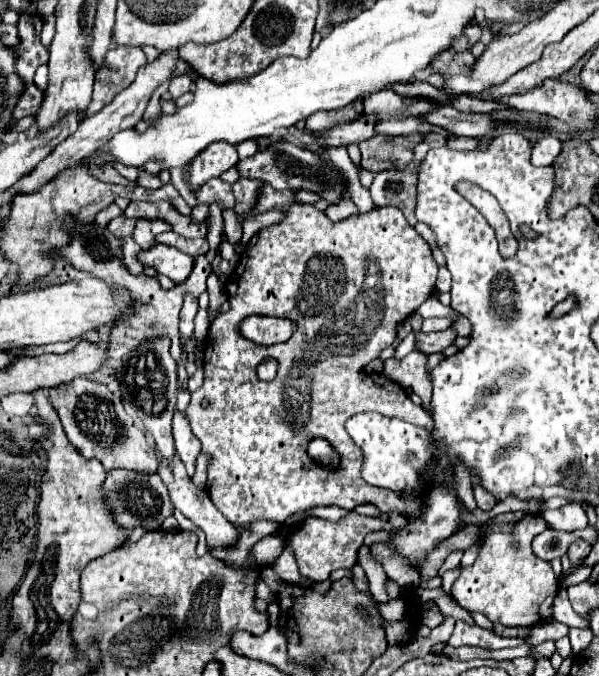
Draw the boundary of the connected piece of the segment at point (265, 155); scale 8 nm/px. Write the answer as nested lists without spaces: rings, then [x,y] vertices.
[[[278,142],[278,144],[270,144],[266,148],[258,150],[256,156],[240,160],[238,170],[244,178],[256,178],[256,180],[268,182],[276,190],[294,190],[294,192],[296,190],[308,190],[308,192],[314,192],[322,200],[326,200],[328,204],[338,204],[342,198],[348,198],[346,180],[330,160],[318,156],[316,152],[294,146],[290,142]]]

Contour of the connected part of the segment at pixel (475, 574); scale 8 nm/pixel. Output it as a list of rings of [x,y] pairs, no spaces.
[[[526,514],[510,534],[492,532],[484,534],[480,556],[472,566],[462,568],[460,578],[454,582],[452,598],[468,612],[482,612],[490,622],[504,626],[532,628],[552,618],[552,604],[558,594],[558,578],[550,562],[534,556],[530,542],[536,534],[544,532],[546,524],[540,514]]]

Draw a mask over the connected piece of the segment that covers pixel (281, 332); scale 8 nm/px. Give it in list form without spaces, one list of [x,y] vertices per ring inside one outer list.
[[[248,316],[242,322],[240,332],[256,344],[270,346],[270,344],[286,342],[294,332],[294,322],[282,318],[268,318],[268,316]]]

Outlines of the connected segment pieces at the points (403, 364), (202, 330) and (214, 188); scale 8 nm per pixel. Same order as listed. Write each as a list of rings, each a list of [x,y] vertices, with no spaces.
[[[412,350],[402,360],[390,358],[384,366],[384,376],[392,378],[400,386],[410,386],[414,394],[420,396],[422,408],[430,412],[430,396],[432,396],[432,384],[430,384],[430,370],[428,370],[428,354]]]
[[[204,308],[198,310],[196,314],[196,330],[194,330],[194,336],[196,340],[204,340],[206,338],[206,332],[208,332],[208,312]]]
[[[210,180],[206,186],[202,186],[196,194],[198,202],[202,204],[218,204],[222,210],[234,208],[234,196],[232,196],[232,186],[224,180]]]

